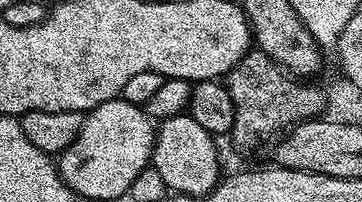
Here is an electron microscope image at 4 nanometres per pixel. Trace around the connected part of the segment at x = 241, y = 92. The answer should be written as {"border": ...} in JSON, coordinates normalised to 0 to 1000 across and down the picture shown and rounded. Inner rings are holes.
{"border":[[[691,248],[619,381],[616,411],[652,535],[638,688],[649,728],[677,752],[715,728],[721,693],[751,698],[812,614],[884,579],[898,545],[895,431],[873,436],[865,406],[804,371],[718,248]]]}

